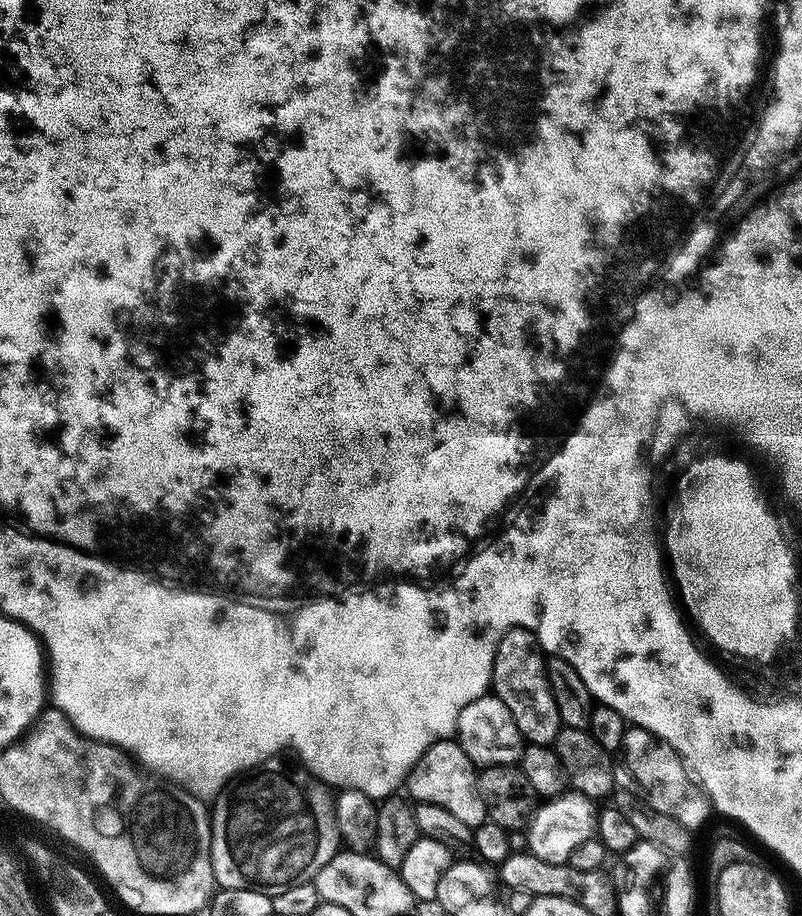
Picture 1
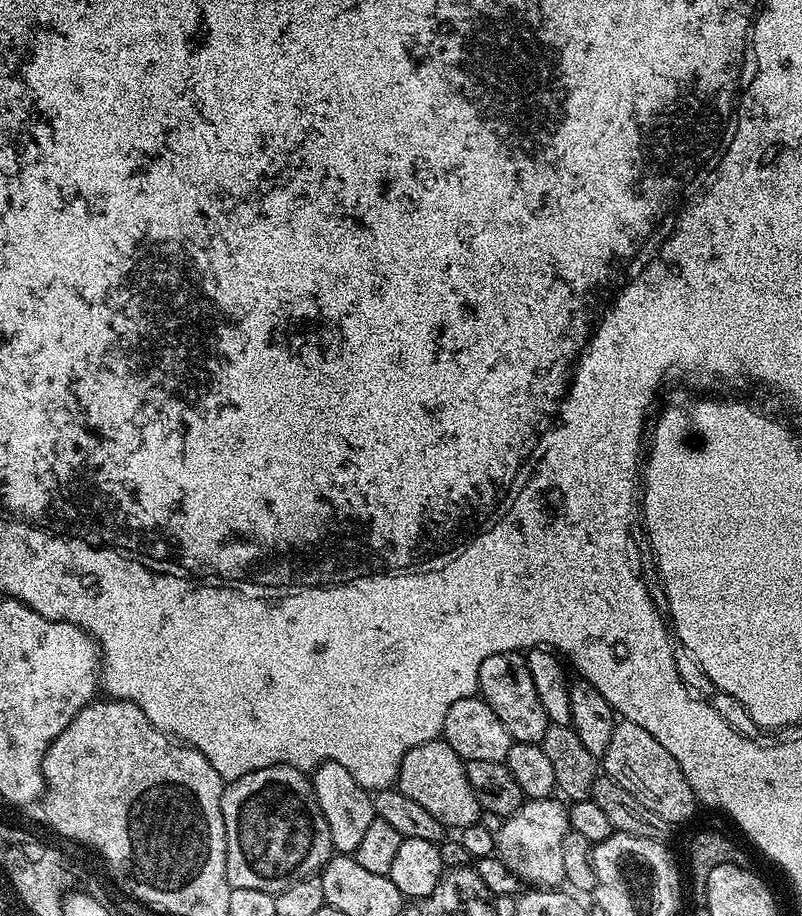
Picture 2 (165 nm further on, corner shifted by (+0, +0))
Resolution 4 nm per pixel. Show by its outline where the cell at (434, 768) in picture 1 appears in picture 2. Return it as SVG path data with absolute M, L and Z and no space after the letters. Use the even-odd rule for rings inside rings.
M443 738L414 746L414 750L407 752L400 763L398 790L406 794L406 798L414 798L414 802L432 814L445 829L465 828L479 821L482 809L466 778L464 765L465 761Z

